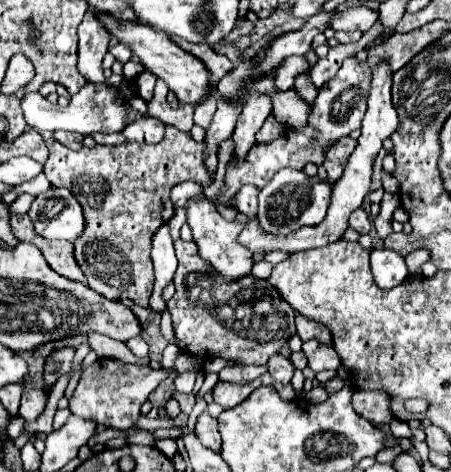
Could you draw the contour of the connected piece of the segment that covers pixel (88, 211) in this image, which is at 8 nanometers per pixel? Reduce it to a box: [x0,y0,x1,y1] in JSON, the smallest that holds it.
[44,126,214,306]

